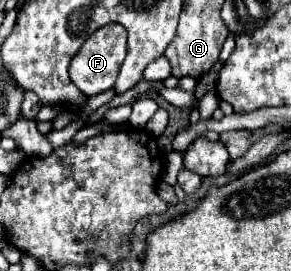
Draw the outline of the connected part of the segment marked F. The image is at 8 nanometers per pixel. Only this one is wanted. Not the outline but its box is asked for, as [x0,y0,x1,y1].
[69,24,127,96]

